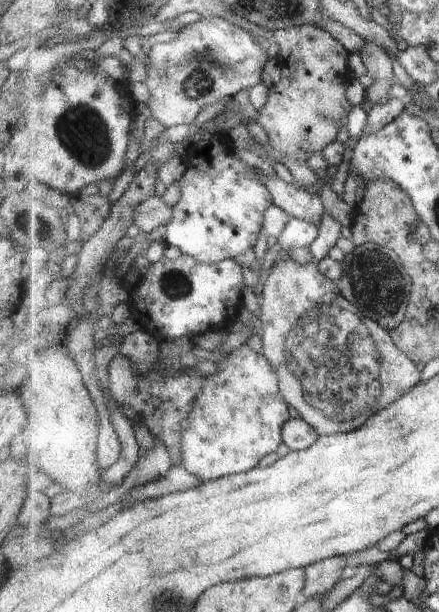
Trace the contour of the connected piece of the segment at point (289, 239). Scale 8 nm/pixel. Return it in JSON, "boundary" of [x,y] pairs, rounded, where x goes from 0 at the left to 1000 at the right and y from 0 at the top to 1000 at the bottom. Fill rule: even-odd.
{"boundary":[[[667,356],[636,387],[631,400],[638,402],[638,412],[626,423],[613,426],[620,438],[626,433],[640,436],[640,431],[670,423],[672,412],[681,407],[706,404],[729,384],[727,363],[704,363],[679,356]]]}

